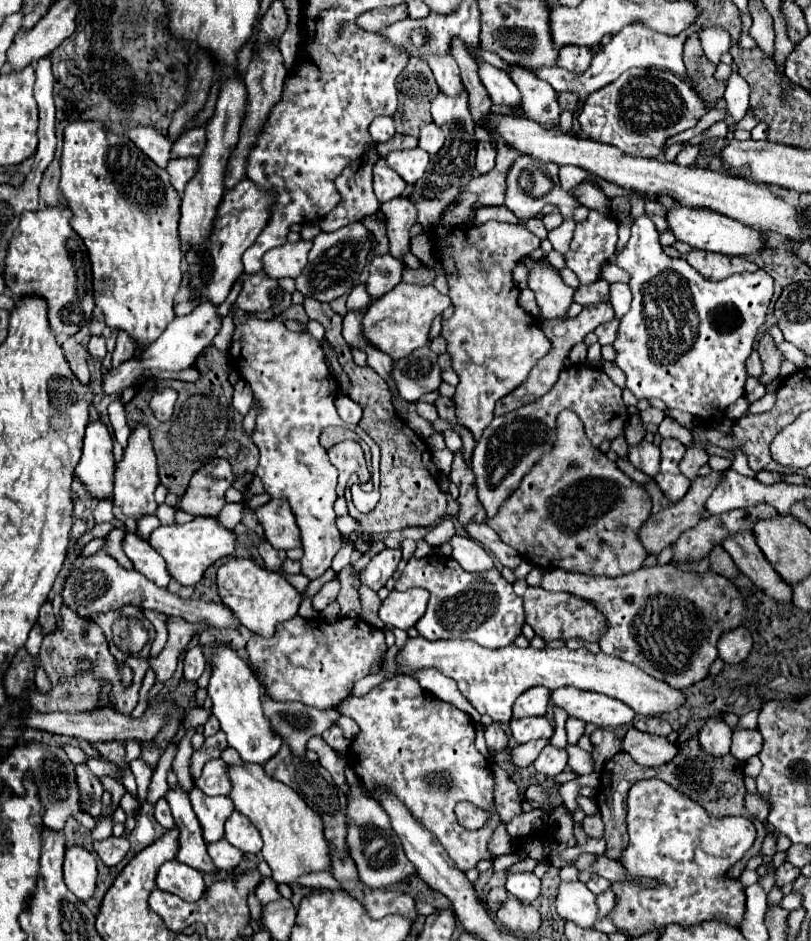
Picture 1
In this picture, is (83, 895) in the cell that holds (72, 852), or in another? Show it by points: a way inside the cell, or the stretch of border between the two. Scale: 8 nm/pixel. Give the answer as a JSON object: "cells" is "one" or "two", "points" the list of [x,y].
{"cells":"one","points":[[81,871],[88,886]]}

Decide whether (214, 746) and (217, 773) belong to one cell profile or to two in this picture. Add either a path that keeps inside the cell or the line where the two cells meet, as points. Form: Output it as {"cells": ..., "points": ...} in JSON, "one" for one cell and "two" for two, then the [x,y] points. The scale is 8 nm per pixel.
{"cells":"two","points":[[195,781],[200,777],[200,774],[202,774],[203,767],[205,766],[205,763],[207,763],[207,761],[212,761],[213,759],[221,758]]}

